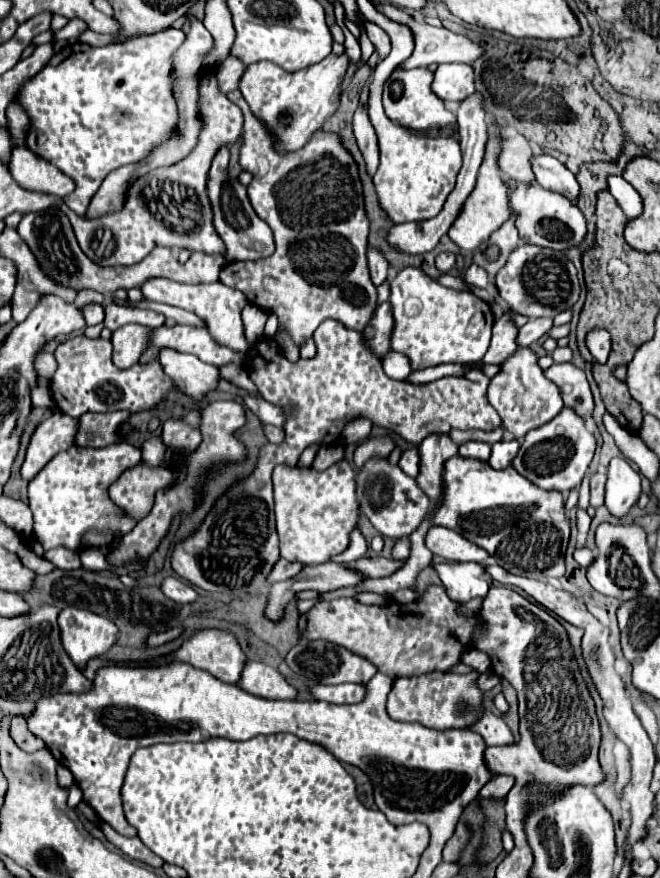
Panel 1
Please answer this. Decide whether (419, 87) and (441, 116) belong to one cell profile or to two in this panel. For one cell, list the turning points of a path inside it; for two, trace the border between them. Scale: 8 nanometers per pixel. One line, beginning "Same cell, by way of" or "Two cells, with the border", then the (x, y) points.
Same cell, by way of (427, 102)

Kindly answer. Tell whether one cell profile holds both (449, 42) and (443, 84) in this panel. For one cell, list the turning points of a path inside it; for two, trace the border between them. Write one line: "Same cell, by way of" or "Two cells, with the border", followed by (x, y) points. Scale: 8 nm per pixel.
Two cells, with the border (439, 65), (450, 62), (459, 62), (472, 65)

